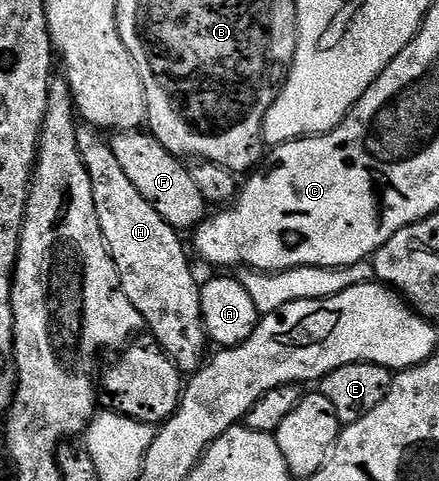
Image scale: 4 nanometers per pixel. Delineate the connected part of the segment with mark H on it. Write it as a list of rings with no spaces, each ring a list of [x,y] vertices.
[[[90,126],[80,127],[77,131],[77,146],[85,166],[89,170],[89,178],[93,182],[93,202],[97,206],[97,218],[101,222],[101,234],[107,243],[109,254],[117,266],[117,274],[121,278],[121,290],[125,290],[125,298],[137,306],[146,331],[150,333],[164,354],[177,365],[180,373],[191,374],[204,363],[203,347],[208,347],[207,331],[203,329],[201,314],[200,281],[195,281],[195,272],[187,261],[187,252],[183,249],[180,233],[145,198],[137,191],[137,186],[125,178],[125,170],[117,166],[117,158],[113,154],[110,143],[96,129]]]

